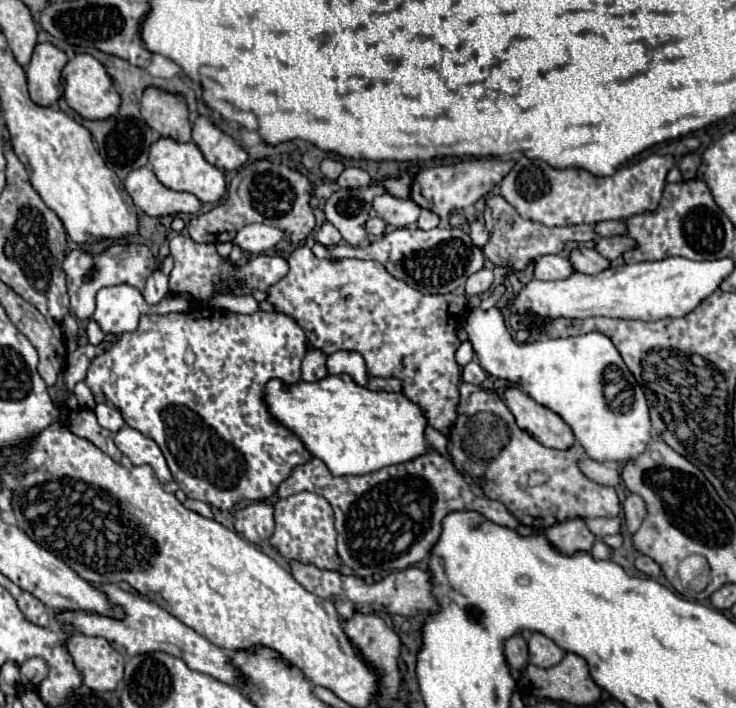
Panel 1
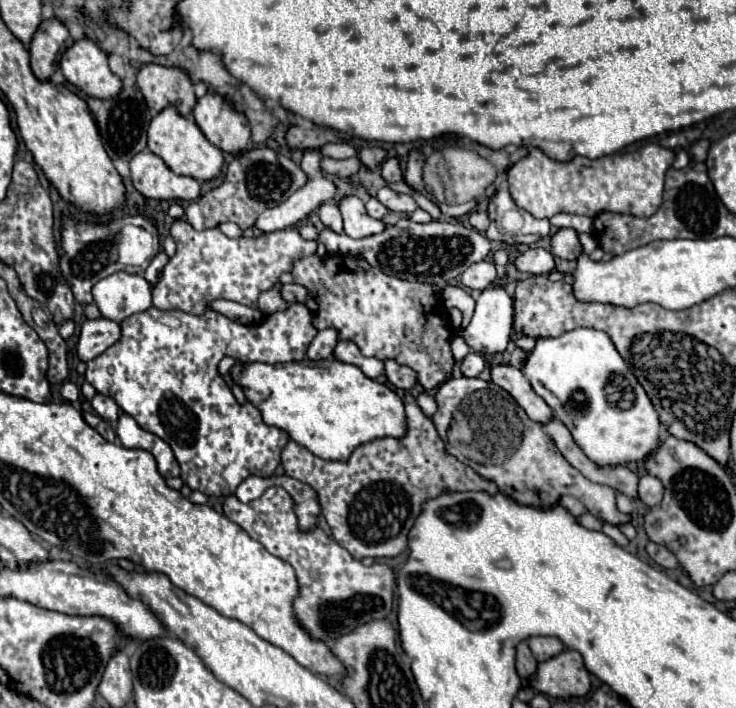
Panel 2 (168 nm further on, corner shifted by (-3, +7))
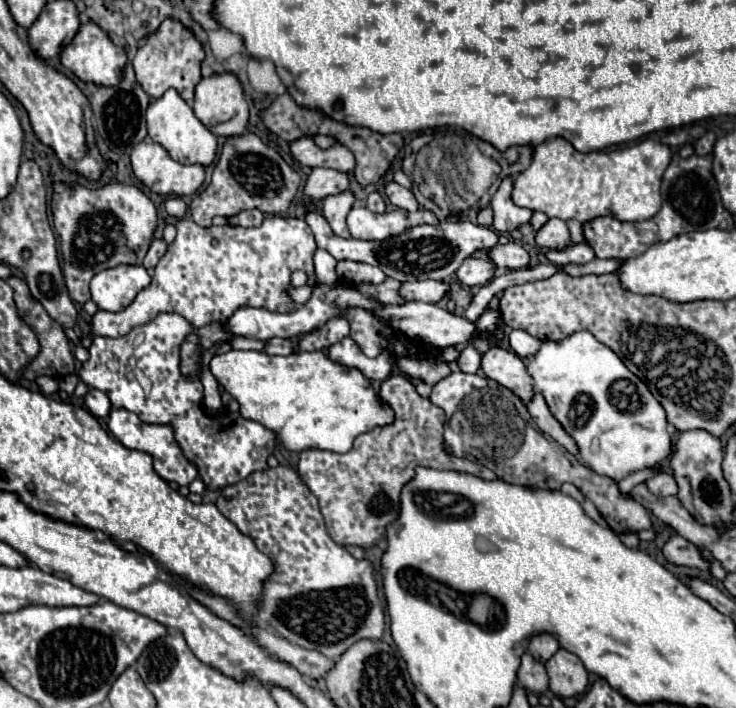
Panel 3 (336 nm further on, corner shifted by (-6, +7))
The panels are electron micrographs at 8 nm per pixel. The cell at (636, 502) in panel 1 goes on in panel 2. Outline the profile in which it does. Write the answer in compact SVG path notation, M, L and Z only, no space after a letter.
M643 475L639 481L639 499L647 505L659 505L663 499L663 483L659 483L659 479L655 479L653 475Z

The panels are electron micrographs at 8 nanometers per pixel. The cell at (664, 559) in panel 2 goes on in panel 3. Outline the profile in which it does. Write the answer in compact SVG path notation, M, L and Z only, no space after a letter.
M678 533L670 535L670 539L666 541L666 545L662 547L664 557L672 563L672 565L682 565L682 567L698 567L702 571L708 571L708 563L702 563L702 555L700 549L696 545L692 545L690 541L686 541L684 537L680 537Z

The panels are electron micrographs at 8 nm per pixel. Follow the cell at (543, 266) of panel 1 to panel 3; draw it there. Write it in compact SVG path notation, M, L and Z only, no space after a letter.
M510 241L508 245L498 243L496 247L492 247L490 259L502 269L526 269L530 265L530 253L514 241Z

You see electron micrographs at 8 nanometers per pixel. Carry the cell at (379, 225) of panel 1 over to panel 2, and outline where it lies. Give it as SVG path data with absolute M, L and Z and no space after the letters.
M371 197L371 199L365 203L365 209L367 209L367 213L369 213L371 217L375 217L375 219L383 219L383 215L387 213L387 207L385 207L383 203L379 203L377 197Z

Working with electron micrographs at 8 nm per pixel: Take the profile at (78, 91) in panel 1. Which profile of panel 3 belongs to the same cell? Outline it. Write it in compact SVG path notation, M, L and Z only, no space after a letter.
M90 21L86 25L82 25L78 35L62 49L60 61L66 69L70 69L84 83L94 83L100 87L116 87L124 75L126 53L122 47L116 47L110 41L110 37L96 23Z

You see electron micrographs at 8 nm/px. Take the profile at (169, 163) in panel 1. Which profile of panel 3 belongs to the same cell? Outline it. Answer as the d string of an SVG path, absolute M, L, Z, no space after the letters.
M170 89L160 99L154 99L146 111L146 123L148 123L148 137L154 143L162 145L174 161L182 165L208 167L216 159L218 153L216 137L198 121L192 107L178 95L178 91Z

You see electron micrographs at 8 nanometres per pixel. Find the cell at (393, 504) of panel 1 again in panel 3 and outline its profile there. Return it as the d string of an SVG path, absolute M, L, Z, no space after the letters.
M392 375L382 383L378 395L396 413L392 425L376 427L370 433L358 435L354 447L342 455L332 451L302 451L298 455L298 475L320 501L328 535L340 547L358 545L370 549L386 539L388 525L398 521L400 515L402 487L414 479L418 465L470 473L486 481L496 479L488 467L444 453L444 411L428 399L422 399L410 379L404 375Z

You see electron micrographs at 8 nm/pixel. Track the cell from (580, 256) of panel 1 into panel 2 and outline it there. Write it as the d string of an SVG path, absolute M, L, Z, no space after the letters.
M557 229L551 235L551 253L561 259L577 259L581 253L577 233L573 229Z

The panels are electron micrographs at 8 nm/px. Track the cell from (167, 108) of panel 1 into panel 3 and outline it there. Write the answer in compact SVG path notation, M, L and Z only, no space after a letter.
M166 19L160 29L146 39L146 43L138 49L134 57L134 71L136 79L142 89L152 97L160 99L168 89L176 89L184 101L194 99L194 87L200 83L200 63L204 61L204 49L194 39L192 31L184 29L178 21Z

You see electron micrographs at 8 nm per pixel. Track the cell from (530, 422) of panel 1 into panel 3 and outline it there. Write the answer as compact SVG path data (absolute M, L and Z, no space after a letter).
M492 347L488 353L482 355L482 369L486 377L494 379L502 387L510 389L514 395L518 395L524 403L532 401L534 387L532 379L522 363L522 359L506 349Z

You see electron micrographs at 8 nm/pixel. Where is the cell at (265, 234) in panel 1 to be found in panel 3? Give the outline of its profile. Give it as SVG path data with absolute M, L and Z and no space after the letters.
M314 167L304 183L304 197L306 201L322 201L330 195L338 195L346 191L348 187L348 175L334 171L334 169L322 169Z

